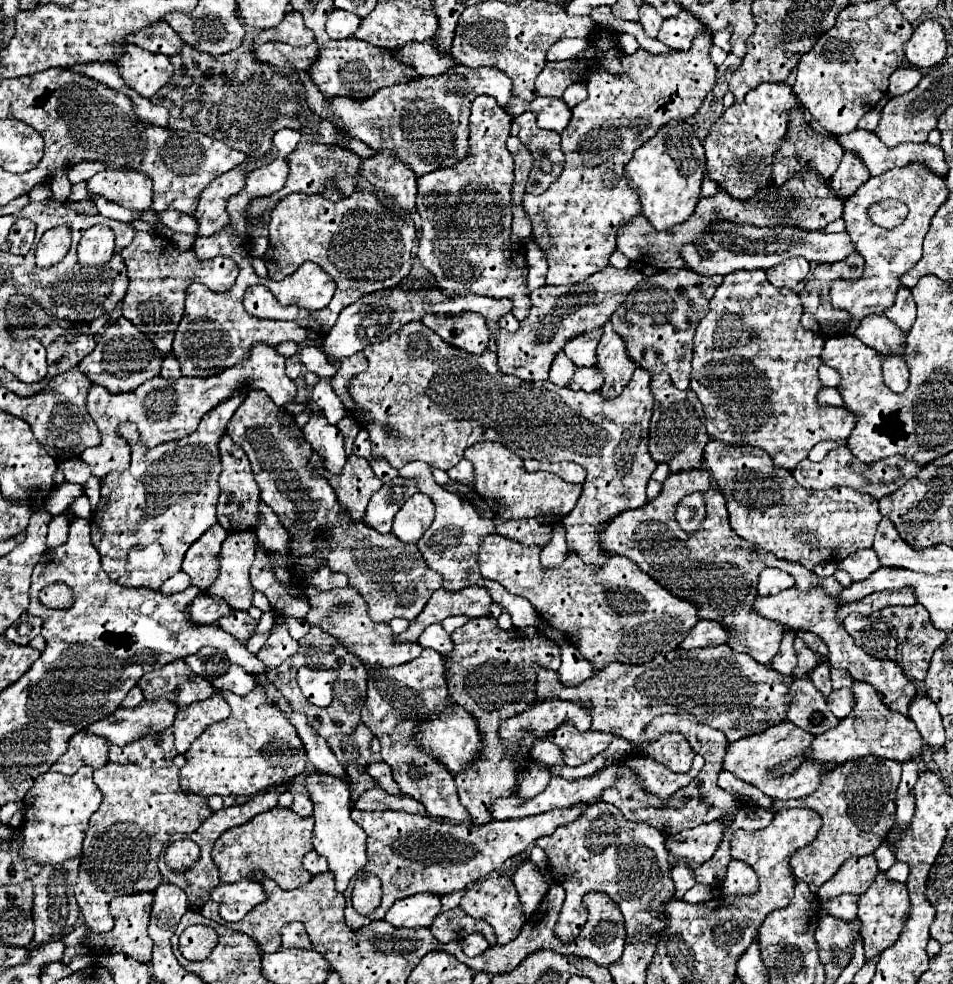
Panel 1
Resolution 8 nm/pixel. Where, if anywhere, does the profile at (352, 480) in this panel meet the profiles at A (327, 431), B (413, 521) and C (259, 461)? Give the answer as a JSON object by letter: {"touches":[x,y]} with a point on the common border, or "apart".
{"A":{"touches":[326,468]},"B":"apart","C":{"touches":[333,490]}}

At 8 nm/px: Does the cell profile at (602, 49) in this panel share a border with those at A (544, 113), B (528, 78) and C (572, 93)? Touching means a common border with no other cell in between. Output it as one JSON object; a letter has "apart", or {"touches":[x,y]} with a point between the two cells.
{"A":{"touches":[549,96]},"B":{"touches":[537,77]},"C":{"touches":[569,86]}}

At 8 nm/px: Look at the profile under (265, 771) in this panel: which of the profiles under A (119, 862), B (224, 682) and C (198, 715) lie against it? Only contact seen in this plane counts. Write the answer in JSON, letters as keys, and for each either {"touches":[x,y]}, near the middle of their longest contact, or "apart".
{"A":{"touches":[186,792]},"B":{"touches":[240,694]},"C":{"touches":[212,724]}}

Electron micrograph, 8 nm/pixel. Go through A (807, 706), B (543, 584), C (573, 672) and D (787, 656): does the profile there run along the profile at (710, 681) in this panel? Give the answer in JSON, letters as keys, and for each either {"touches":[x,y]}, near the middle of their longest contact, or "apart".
{"A":{"touches":[791,699]},"B":{"touches":[636,664]},"C":{"touches":[572,685]},"D":{"touches":[779,672]}}

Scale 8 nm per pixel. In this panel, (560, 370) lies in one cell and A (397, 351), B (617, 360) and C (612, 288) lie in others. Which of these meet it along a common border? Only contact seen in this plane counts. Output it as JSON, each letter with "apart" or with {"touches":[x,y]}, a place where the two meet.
{"A":{"touches":[557,384]},"B":"apart","C":{"touches":[550,363]}}

